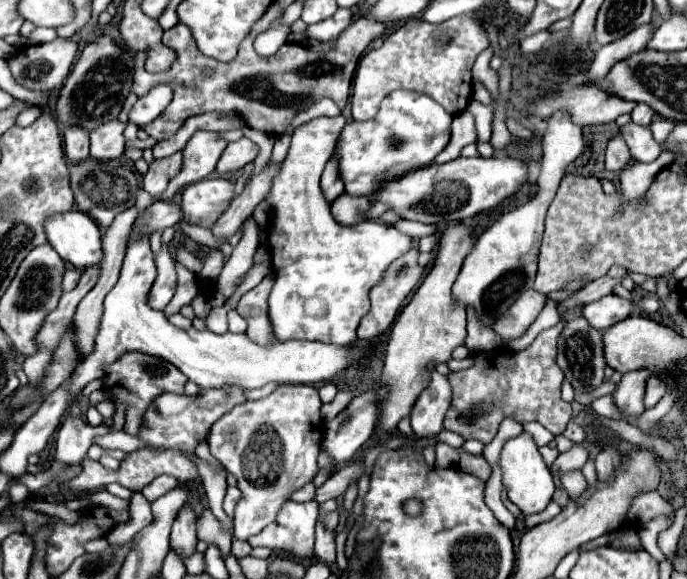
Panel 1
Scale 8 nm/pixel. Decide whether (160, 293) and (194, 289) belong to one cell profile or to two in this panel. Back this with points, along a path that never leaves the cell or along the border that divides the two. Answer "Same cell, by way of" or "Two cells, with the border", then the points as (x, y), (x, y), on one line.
Two cells, with the border (162, 311), (165, 309), (165, 306), (168, 305), (168, 303), (172, 300), (173, 294), (176, 292), (177, 289), (177, 273), (175, 268), (175, 262)

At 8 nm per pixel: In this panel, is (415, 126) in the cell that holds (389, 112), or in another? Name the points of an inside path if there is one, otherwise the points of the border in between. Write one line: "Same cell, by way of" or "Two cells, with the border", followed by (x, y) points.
Same cell, by way of (402, 121)

